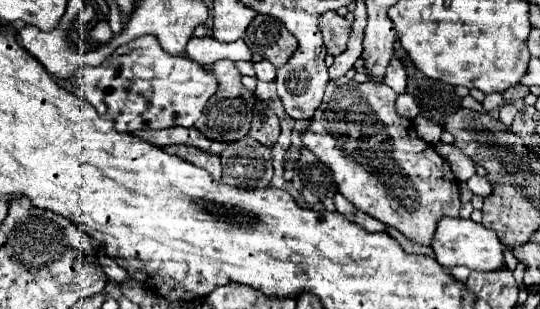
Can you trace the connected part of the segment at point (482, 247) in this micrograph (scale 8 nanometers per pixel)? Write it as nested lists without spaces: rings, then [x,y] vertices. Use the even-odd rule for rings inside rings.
[[[442,218],[438,222],[430,248],[434,250],[434,258],[444,268],[466,266],[470,270],[496,270],[504,266],[504,244],[498,240],[498,236],[494,236],[494,232],[484,228],[482,224],[464,218]]]

